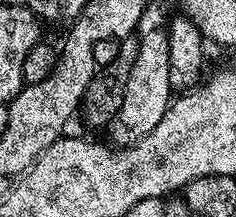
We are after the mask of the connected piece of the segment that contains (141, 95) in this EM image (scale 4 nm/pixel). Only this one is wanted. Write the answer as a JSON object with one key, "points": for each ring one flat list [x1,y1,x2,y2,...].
{"points":[[162,28,151,29,139,37,137,59,133,59,133,67,129,71,129,83,125,83,125,99,121,99,117,124,114,126,115,137,120,141,118,144,126,147,149,135,149,131,153,131,157,123,161,123,161,115,165,115,172,100,167,34]]}

